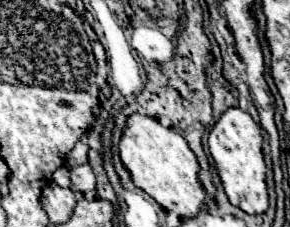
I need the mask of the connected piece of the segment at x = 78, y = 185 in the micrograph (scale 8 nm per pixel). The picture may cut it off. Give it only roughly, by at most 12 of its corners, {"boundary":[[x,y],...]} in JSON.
{"boundary":[[91,164],[71,168],[75,192],[95,190],[97,178]]}

